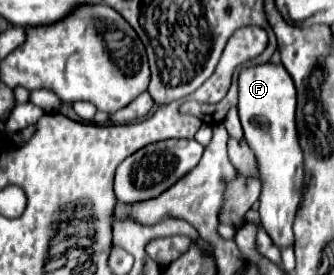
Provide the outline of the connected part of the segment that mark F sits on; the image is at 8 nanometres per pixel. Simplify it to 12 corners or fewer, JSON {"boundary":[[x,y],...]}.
{"boundary":[[284,65],[244,67],[238,115],[260,219],[294,247],[302,195],[296,89]]}

